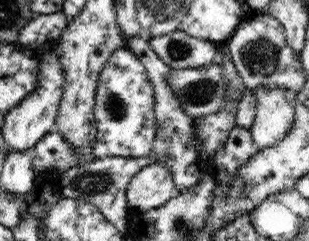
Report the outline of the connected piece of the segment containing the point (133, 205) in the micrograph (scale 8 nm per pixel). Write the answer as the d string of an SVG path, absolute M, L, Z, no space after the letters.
M160 163L144 166L135 174L126 189L127 206L139 213L160 208L174 196L170 171Z

